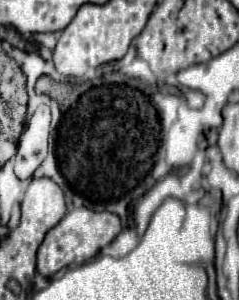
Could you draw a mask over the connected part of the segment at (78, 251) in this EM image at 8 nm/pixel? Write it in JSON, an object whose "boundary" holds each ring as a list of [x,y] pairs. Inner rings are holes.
{"boundary":[[[85,206],[73,208],[59,220],[59,224],[55,224],[45,234],[45,240],[41,242],[41,246],[37,250],[37,272],[43,274],[45,278],[51,278],[61,268],[67,268],[73,264],[83,264],[83,262],[95,258],[95,254],[103,246],[107,246],[119,232],[121,232],[121,220],[117,214],[95,212]]]}

